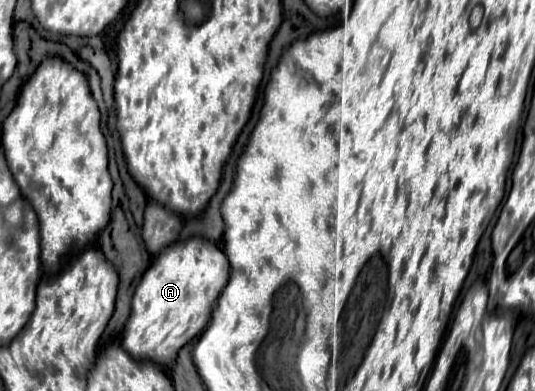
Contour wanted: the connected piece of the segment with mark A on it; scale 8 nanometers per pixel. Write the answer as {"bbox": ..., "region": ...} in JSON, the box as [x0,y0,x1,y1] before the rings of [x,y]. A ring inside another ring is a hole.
{"bbox":[120,237,230,367],"region":[[[190,237],[160,251],[134,291],[132,313],[120,341],[122,347],[136,361],[150,359],[170,367],[176,353],[204,331],[228,273],[230,263],[224,251],[214,241],[202,237]]]}

